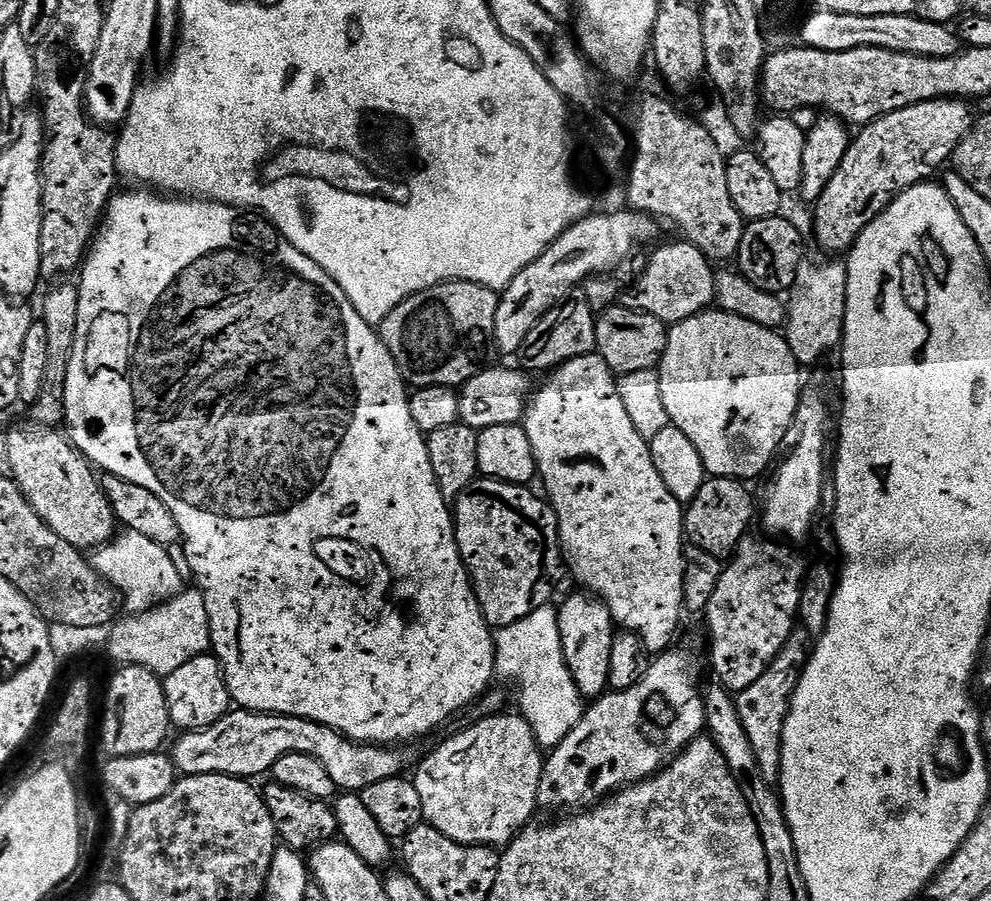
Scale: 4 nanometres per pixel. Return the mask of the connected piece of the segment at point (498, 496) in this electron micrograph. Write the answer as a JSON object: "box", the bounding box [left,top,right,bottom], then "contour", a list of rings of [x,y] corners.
{"box":[454,478,562,630],"contour":[[[477,478],[469,488],[457,496],[454,501],[454,523],[456,525],[456,541],[460,547],[460,557],[464,560],[464,566],[468,570],[472,587],[476,590],[476,597],[480,600],[480,608],[484,612],[484,617],[489,628],[495,630],[497,628],[505,628],[514,622],[518,622],[522,618],[526,618],[526,614],[530,614],[534,610],[545,607],[549,603],[548,600],[552,596],[552,591],[556,588],[556,575],[559,574],[560,568],[562,572],[562,553],[560,550],[560,527],[556,521],[556,512],[547,499],[538,497],[532,493],[531,487],[523,484],[507,484],[501,480],[489,480],[487,478]]]}

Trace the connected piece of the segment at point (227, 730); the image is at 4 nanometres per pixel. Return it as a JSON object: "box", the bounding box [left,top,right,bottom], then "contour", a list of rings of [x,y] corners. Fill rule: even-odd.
{"box":[170,711,405,794],"contour":[[[229,711],[214,726],[184,732],[181,740],[170,749],[177,773],[184,776],[222,774],[241,778],[257,778],[271,773],[278,758],[286,754],[310,754],[326,766],[337,789],[344,794],[359,794],[366,786],[394,778],[405,770],[404,756],[400,750],[388,746],[369,746],[349,740],[338,730],[297,716],[274,716],[266,712]]]}

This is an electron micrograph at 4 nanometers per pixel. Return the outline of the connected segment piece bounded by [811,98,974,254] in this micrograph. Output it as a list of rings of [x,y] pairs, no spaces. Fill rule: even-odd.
[[[964,98],[927,100],[911,104],[902,110],[894,110],[863,125],[857,131],[860,133],[851,137],[838,170],[834,170],[834,178],[830,178],[830,186],[822,190],[822,198],[818,198],[811,209],[812,236],[816,239],[817,246],[824,252],[847,253],[862,234],[862,230],[866,230],[866,226],[870,226],[874,218],[881,216],[901,192],[916,184],[931,181],[935,177],[932,175],[936,171],[939,173],[945,167],[943,164],[947,165],[951,161],[956,147],[972,130],[974,115],[972,116],[972,108],[968,104],[971,103]]]

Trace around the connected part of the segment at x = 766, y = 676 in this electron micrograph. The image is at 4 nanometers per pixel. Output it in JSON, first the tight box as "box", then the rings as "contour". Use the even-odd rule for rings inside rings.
{"box":[735,631,810,782],"contour":[[[793,631],[786,646],[776,655],[775,662],[765,670],[762,678],[754,682],[754,686],[746,686],[746,690],[735,693],[738,718],[742,718],[742,726],[746,730],[746,738],[750,738],[750,746],[756,755],[762,774],[770,782],[780,779],[780,763],[782,762],[782,738],[784,723],[792,705],[792,695],[798,686],[800,676],[804,673],[810,655],[810,640],[800,633]]]}

